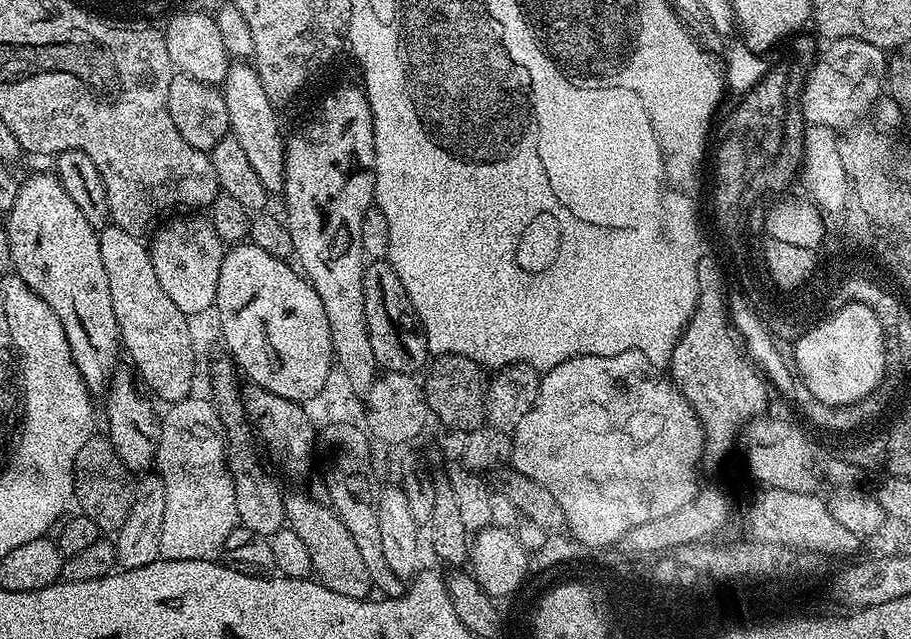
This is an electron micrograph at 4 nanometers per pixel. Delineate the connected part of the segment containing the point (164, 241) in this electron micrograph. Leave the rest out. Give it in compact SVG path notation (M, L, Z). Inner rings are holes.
M211 219L204 220L172 220L165 228L155 229L156 237L150 240L150 251L154 262L154 274L158 274L158 283L162 285L162 290L166 290L166 295L174 301L174 306L182 310L184 315L195 318L199 312L204 312L213 307L218 294L218 274L222 270L226 245L220 241L218 234L214 230Z

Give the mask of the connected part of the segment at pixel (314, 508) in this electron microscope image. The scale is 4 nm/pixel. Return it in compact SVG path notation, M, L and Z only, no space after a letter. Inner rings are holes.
M288 492L284 497L284 518L290 522L294 534L302 538L306 550L310 550L310 562L315 579L325 584L334 594L346 594L346 598L369 599L373 595L374 585L370 570L366 570L366 561L358 551L358 545L346 530L346 522L323 499L315 500L304 492Z

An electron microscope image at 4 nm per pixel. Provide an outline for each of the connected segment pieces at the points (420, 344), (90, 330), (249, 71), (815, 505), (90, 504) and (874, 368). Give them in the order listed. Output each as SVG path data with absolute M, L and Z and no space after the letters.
M373 261L365 267L363 305L377 365L387 372L414 374L421 371L428 360L427 340L405 287L387 261Z
M44 172L17 187L14 206L6 213L6 220L11 267L15 275L20 276L22 282L26 282L26 286L30 286L30 290L34 290L34 294L54 310L54 314L58 314L58 322L62 322L62 330L66 330L66 342L70 342L72 360L89 389L96 390L99 384L107 385L117 367L116 355L121 355L122 345L120 327L116 324L114 306L110 302L110 282L106 282L106 270L102 267L97 229L86 222L86 214L82 214L78 202L66 194L59 178L49 173L47 176Z
M248 62L229 63L226 78L222 85L226 114L230 114L228 123L230 135L238 138L242 151L250 166L266 186L269 194L280 194L284 190L284 141L285 133L280 133L280 124L276 121L277 105L266 98L266 90L262 90L262 82L258 78L255 67Z
M773 488L773 494L765 501L765 511L768 519L774 522L774 534L782 542L792 548L802 551L818 552L821 557L848 556L856 552L862 544L861 537L850 534L842 522L830 514L827 503L816 494L802 494L794 490L778 490Z
M93 434L90 442L78 450L78 458L72 467L74 504L90 522L100 527L101 533L115 534L126 522L130 506L134 502L133 473L124 465L114 450L111 440L104 434Z
M853 306L848 308L848 312L839 312L836 320L828 320L828 324L822 326L813 323L811 327L812 336L794 343L799 383L805 384L818 402L839 408L857 404L864 399L865 392L886 366L886 339L880 335L880 324L872 320L872 312L868 312L868 308Z

